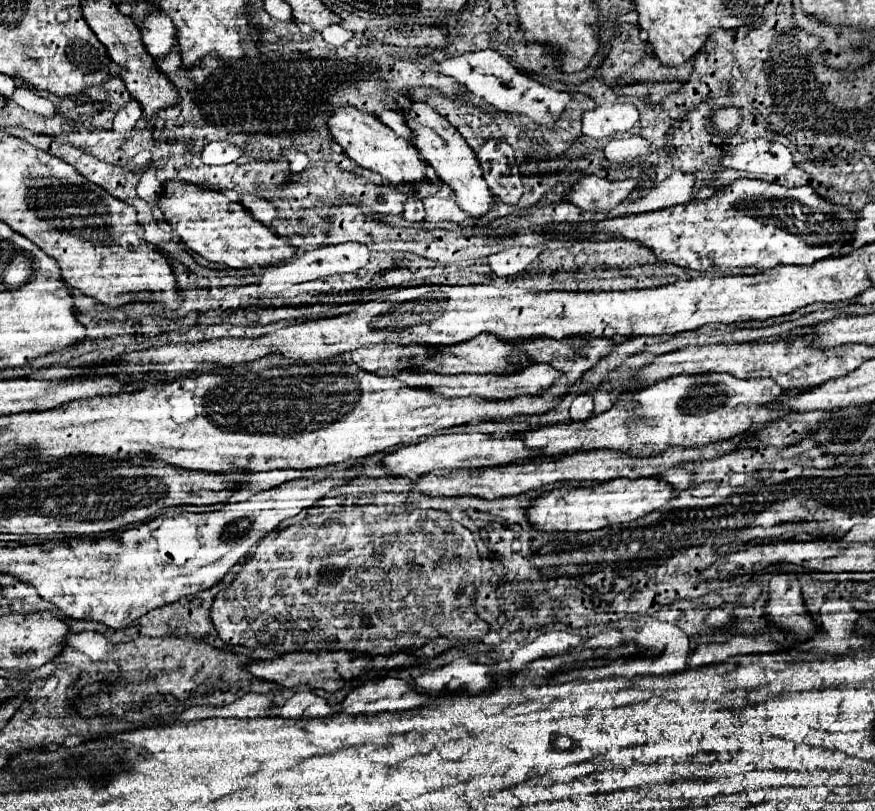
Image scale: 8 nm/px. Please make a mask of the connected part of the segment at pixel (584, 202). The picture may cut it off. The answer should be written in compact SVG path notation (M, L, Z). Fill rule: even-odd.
M582 176L566 194L568 202L576 204L588 212L610 212L620 202L624 202L642 182L642 178L626 178L626 180L606 180L600 176Z

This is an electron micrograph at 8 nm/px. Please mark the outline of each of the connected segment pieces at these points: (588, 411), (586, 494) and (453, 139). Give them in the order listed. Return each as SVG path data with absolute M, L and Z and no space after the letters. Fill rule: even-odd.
M578 394L576 400L572 402L570 408L570 416L572 420L586 420L594 414L594 402L592 402L592 394Z
M616 478L596 486L580 486L580 488L562 486L552 492L544 492L528 504L526 516L534 524L534 528L544 532L598 530L604 528L606 524L612 526L612 524L624 524L624 522L634 522L638 518L644 518L646 514L668 504L670 498L674 498L676 494L678 490L672 484L664 482L662 478L642 478L642 480Z
M414 102L412 108L404 112L404 116L408 128L412 130L412 144L418 148L422 158L436 170L438 178L452 188L452 192L456 194L456 204L472 218L480 218L488 214L494 206L494 196L490 194L490 188L482 178L482 168L478 166L476 154L460 136L460 132L434 108L422 102Z

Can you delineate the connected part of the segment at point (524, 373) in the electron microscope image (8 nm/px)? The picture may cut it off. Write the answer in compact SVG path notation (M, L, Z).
M530 364L528 368L514 374L418 374L416 370L400 370L394 378L402 378L402 382L410 386L418 386L424 390L434 390L434 394L442 394L444 398L456 396L480 396L490 400L506 400L522 394L540 394L542 390L550 390L562 374L554 370L550 364Z

